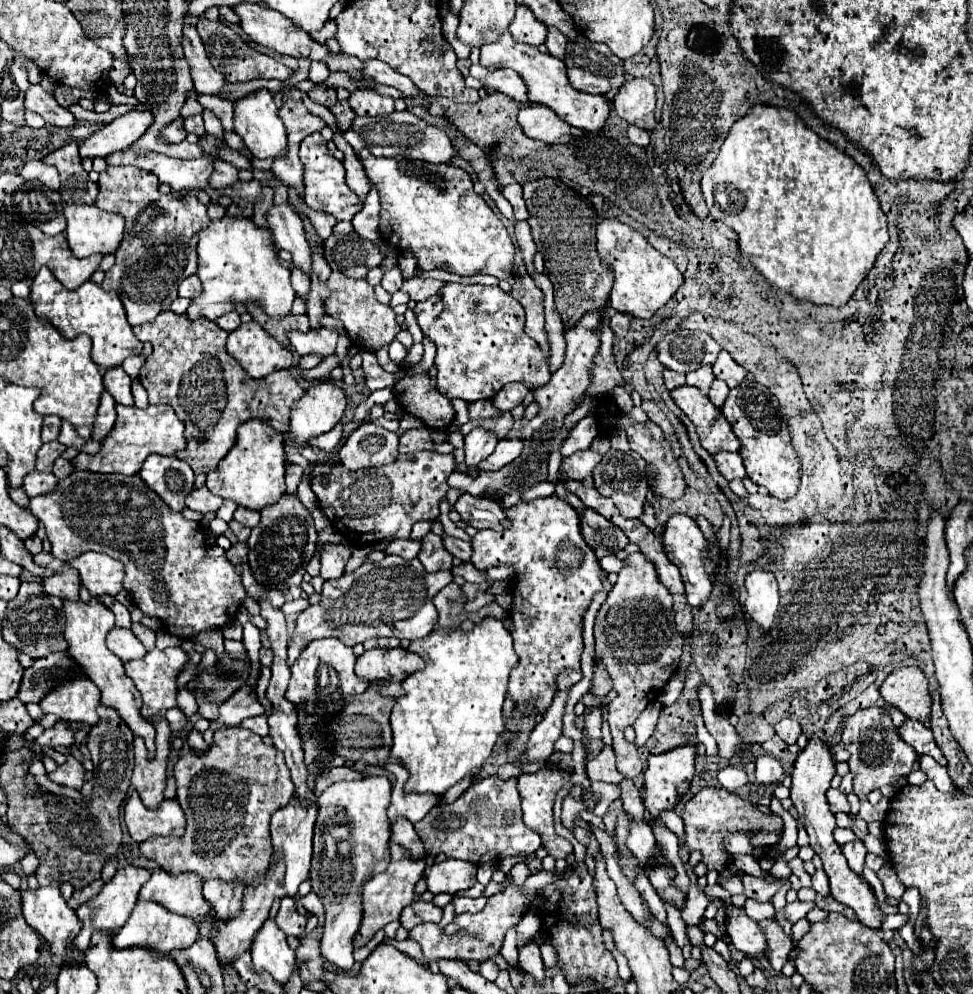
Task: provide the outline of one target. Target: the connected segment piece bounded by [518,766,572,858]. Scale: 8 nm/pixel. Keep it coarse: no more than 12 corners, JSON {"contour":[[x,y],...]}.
{"contour":[[558,766],[518,778],[524,824],[552,858],[572,854],[554,830],[552,806],[572,774]]}

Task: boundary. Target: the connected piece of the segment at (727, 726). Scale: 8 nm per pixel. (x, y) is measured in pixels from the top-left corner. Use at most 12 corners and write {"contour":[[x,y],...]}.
{"contour":[[706,682],[698,698],[708,732],[718,742],[718,754],[732,758],[740,738],[714,700]]}

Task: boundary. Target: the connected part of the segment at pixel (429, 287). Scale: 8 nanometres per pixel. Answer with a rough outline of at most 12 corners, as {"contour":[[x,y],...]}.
{"contour":[[406,280],[400,290],[420,302],[436,294],[444,282]]}

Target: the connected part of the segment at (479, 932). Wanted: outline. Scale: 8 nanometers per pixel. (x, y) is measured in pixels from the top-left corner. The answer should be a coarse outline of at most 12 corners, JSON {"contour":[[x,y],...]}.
{"contour":[[558,872],[490,896],[482,912],[454,916],[456,934],[424,922],[410,938],[430,964],[486,962]]}

